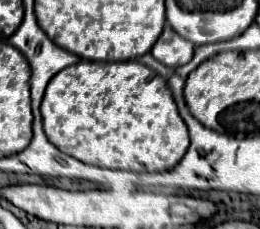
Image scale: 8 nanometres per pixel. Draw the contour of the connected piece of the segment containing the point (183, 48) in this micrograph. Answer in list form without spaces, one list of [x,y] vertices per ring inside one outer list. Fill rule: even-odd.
[[[165,25],[161,37],[151,49],[151,55],[167,67],[179,67],[191,61],[193,51],[195,51],[193,43],[189,43],[187,39],[181,39],[181,35],[177,35],[169,25]]]

